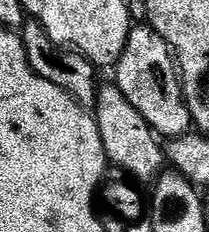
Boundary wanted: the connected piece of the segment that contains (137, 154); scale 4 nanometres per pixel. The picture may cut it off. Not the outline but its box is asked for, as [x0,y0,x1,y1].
[94,85,166,184]

